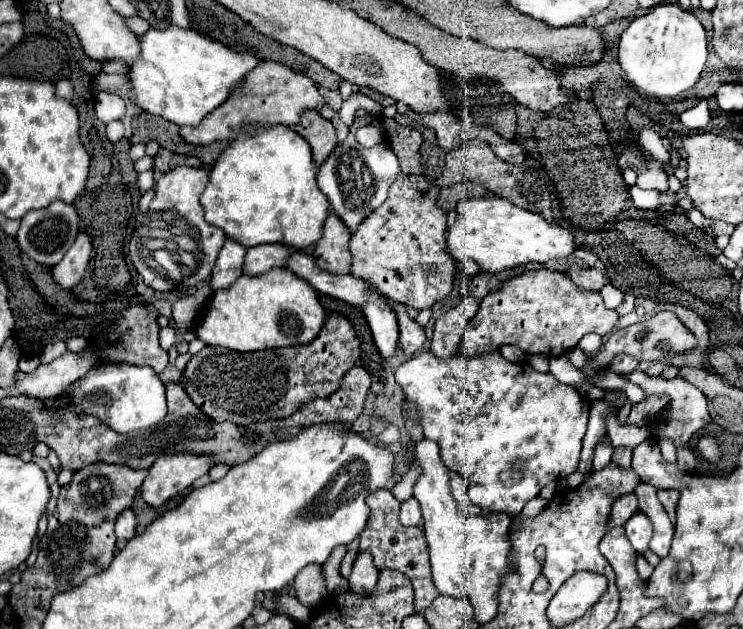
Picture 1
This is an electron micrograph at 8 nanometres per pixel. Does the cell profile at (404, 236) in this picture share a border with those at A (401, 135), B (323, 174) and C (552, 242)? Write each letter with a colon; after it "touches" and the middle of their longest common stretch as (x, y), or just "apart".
A: touches (411, 173)
B: touches (379, 206)
C: touches (447, 251)

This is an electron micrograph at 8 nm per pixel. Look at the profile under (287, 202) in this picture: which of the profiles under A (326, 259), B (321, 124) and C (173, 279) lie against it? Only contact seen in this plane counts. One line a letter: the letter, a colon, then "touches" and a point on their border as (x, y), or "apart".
A: touches (322, 229)
B: touches (307, 143)
C: touches (204, 211)

